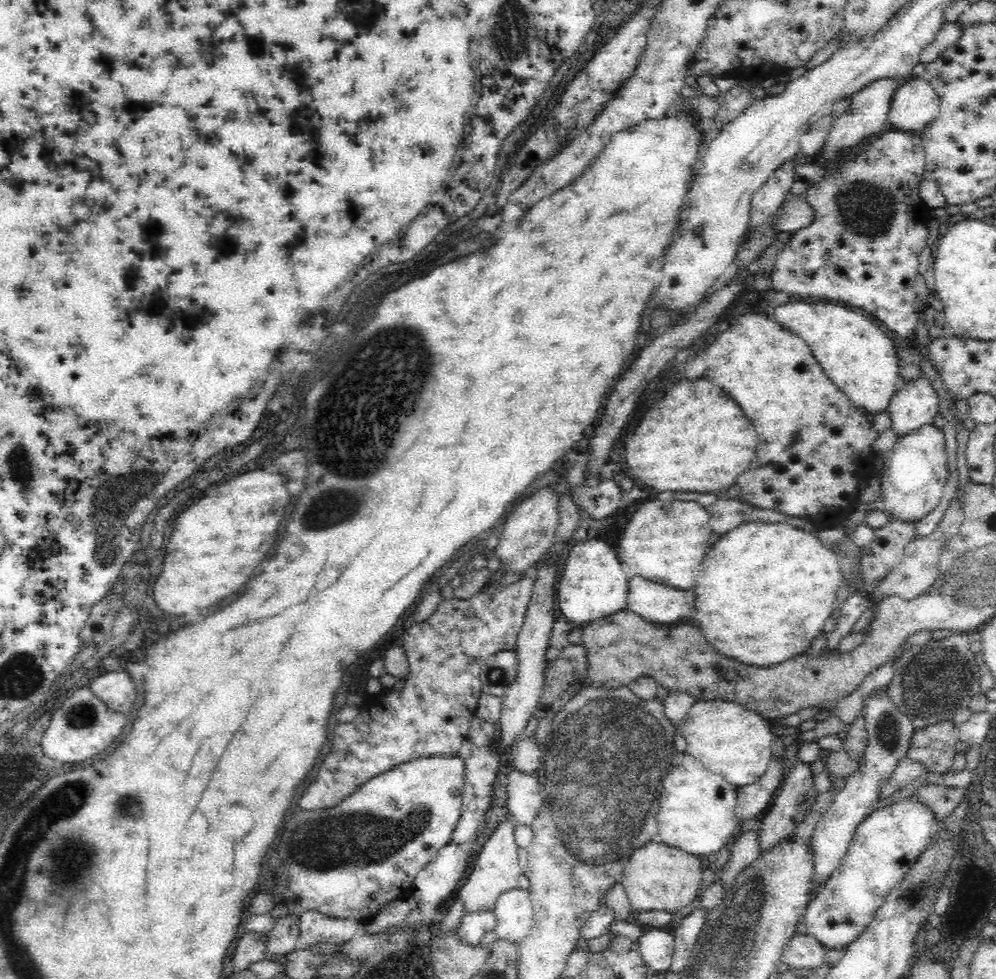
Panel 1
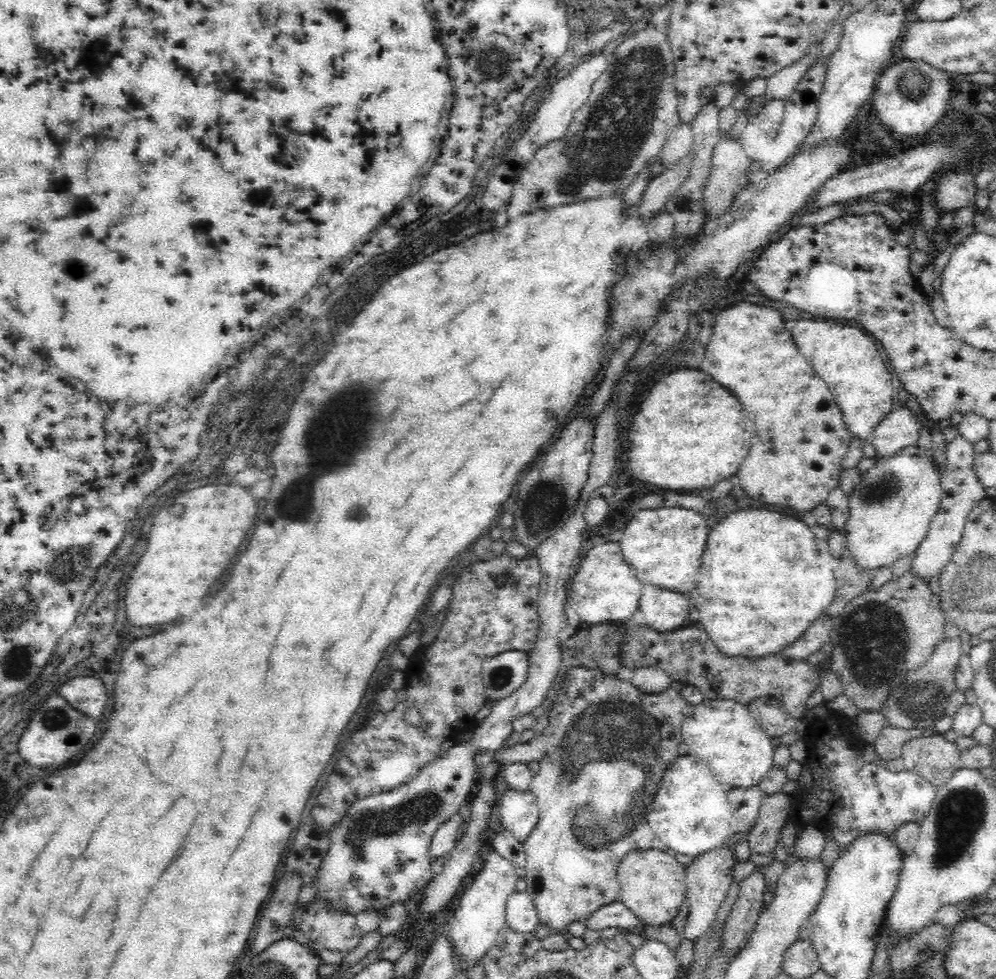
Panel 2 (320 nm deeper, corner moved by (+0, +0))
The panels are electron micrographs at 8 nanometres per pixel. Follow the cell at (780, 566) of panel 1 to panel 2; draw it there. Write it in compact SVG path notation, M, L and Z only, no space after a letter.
M764 509L734 510L722 524L710 530L698 586L694 590L700 612L698 624L702 624L722 655L762 659L782 653L786 646L802 639L802 632L808 628L810 620L821 617L820 612L835 597L835 569L828 564L828 556L828 544L816 538L810 527L799 519Z

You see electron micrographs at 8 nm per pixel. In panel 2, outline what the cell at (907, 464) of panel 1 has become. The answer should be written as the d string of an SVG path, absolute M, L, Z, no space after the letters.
M917 444L901 448L892 456L880 458L873 467L861 472L860 482L855 486L854 492L848 496L848 520L842 529L847 542L844 550L854 555L858 567L878 570L884 566L893 566L904 556L912 556L916 553L928 532L930 522L940 508L941 475L929 450Z

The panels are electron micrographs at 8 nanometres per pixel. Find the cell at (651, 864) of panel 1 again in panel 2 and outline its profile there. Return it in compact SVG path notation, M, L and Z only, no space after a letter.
M634 849L628 852L622 859L618 869L617 880L620 885L619 900L636 916L640 917L643 925L666 926L678 914L682 902L687 900L687 890L685 882L685 870L672 852L657 849Z

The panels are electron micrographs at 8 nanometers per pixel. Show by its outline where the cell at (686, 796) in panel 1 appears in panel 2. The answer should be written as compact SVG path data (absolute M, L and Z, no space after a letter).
M694 754L680 756L665 774L662 788L646 813L647 823L655 838L659 838L669 852L694 857L722 845L732 834L733 808L727 799L728 788L720 784L708 765Z

